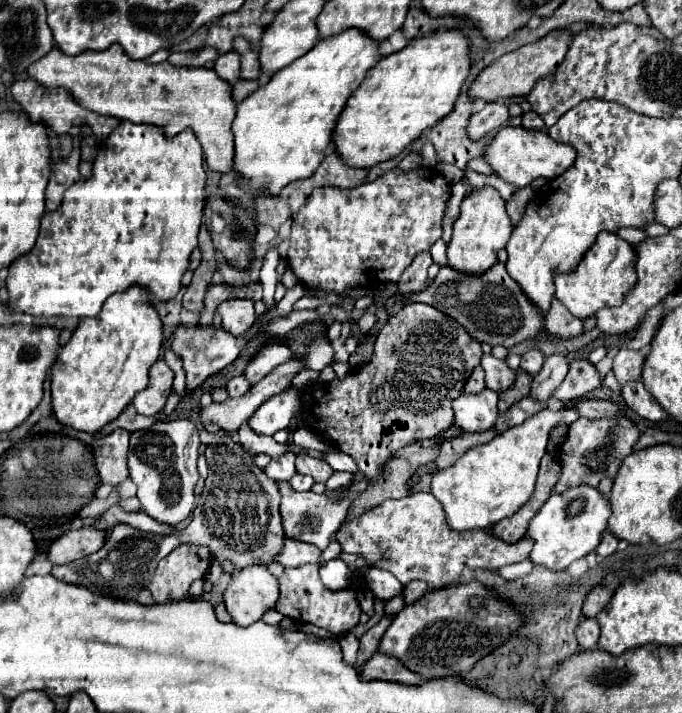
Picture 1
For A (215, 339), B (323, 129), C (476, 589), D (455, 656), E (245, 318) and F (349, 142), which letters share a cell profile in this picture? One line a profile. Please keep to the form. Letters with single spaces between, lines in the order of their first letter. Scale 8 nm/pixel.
A
B
C D
E
F

